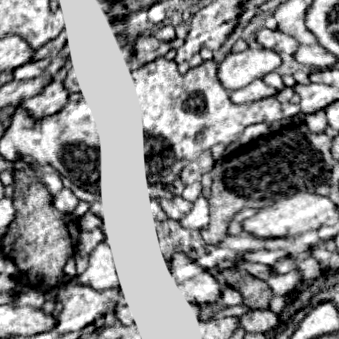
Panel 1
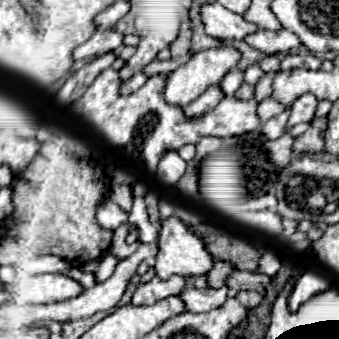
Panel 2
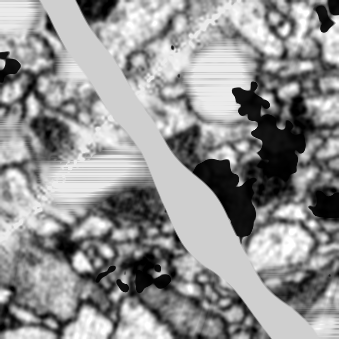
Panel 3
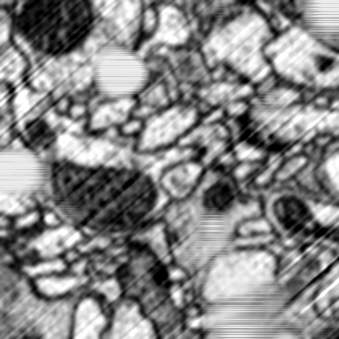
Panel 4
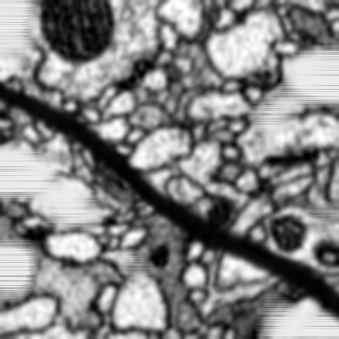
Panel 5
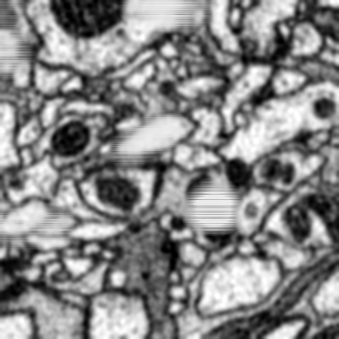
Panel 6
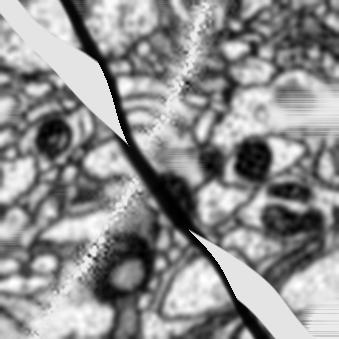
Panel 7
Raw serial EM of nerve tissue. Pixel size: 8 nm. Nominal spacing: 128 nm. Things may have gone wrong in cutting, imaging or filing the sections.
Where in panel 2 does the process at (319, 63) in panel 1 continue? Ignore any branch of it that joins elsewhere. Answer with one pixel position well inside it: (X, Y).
(272, 43)

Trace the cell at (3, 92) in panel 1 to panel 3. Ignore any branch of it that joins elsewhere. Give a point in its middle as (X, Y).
(117, 7)

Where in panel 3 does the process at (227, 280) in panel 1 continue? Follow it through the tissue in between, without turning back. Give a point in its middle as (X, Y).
(192, 322)

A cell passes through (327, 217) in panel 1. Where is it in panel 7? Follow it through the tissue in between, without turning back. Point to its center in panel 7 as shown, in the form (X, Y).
(210, 283)

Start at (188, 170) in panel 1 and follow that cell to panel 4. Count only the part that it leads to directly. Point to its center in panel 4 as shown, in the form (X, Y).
(180, 182)

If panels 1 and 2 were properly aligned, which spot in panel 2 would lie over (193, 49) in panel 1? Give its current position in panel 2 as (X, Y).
(152, 56)

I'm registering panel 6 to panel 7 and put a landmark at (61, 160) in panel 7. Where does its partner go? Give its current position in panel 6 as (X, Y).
(78, 161)

